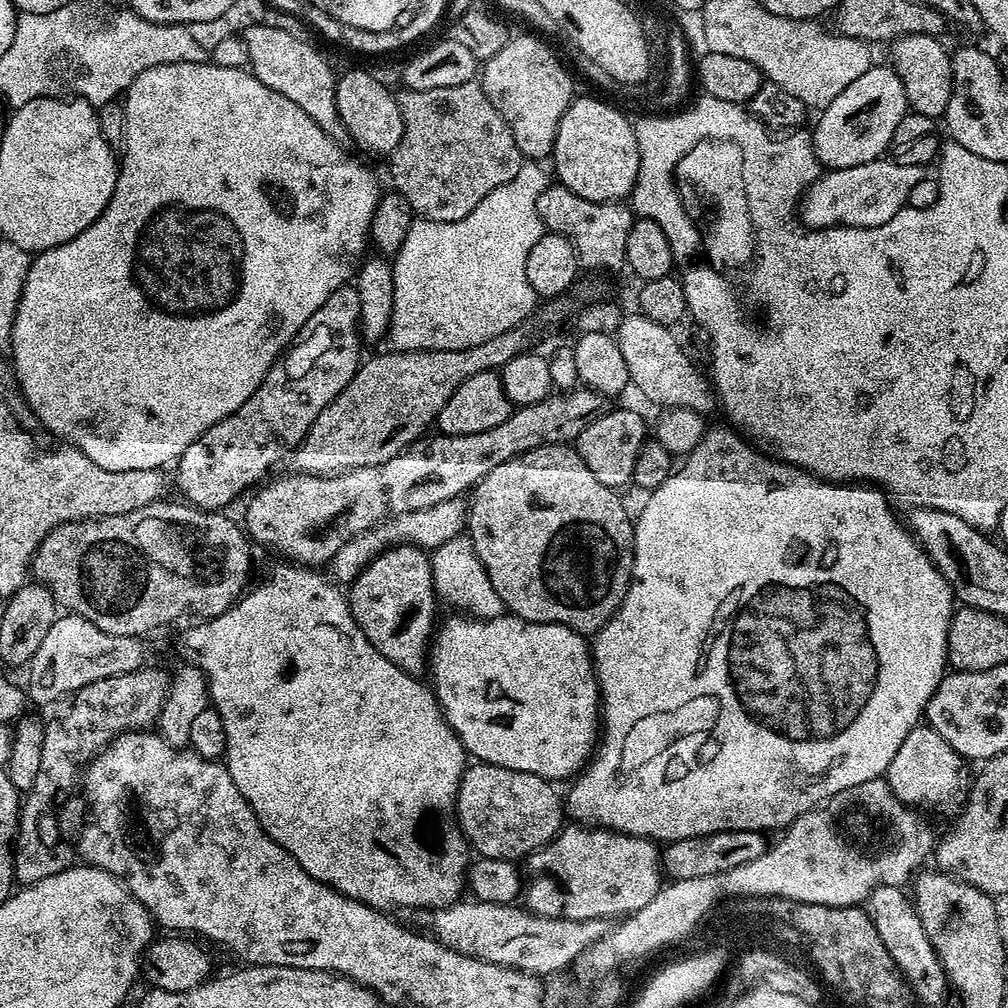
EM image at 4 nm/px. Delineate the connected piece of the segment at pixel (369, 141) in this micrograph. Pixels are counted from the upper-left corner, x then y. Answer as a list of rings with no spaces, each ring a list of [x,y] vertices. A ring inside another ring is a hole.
[[[348,72],[337,79],[336,105],[338,118],[342,118],[342,126],[346,126],[357,149],[372,156],[391,157],[398,142],[402,142],[402,114],[394,92],[368,72]]]

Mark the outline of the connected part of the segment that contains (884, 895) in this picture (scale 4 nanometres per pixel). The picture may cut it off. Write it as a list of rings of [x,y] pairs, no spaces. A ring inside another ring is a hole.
[[[878,886],[870,897],[871,911],[874,913],[874,921],[878,934],[890,954],[895,960],[899,971],[903,973],[905,981],[910,985],[911,991],[921,996],[924,1000],[940,1000],[944,991],[950,988],[950,981],[941,964],[936,949],[926,938],[922,930],[922,922],[916,916],[916,909],[903,896],[903,891],[894,886]]]

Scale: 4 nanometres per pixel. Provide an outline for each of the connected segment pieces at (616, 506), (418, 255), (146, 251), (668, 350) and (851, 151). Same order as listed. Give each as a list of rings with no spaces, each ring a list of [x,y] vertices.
[[[547,444],[538,446],[529,452],[523,452],[521,456],[515,456],[510,462],[502,462],[502,466],[494,466],[494,470],[490,470],[490,474],[483,476],[475,485],[471,496],[472,504],[470,500],[467,505],[467,535],[471,539],[472,548],[478,554],[494,590],[498,590],[498,598],[502,598],[505,609],[511,615],[520,620],[527,620],[530,624],[565,624],[567,628],[572,628],[578,633],[595,634],[619,610],[620,603],[628,592],[628,584],[632,580],[632,563],[636,545],[634,520],[624,508],[621,493],[615,488],[602,486],[602,482],[598,482],[598,478],[594,478],[592,471],[584,465],[575,447],[566,444]]]
[[[536,162],[521,163],[518,174],[514,178],[510,178],[510,182],[498,186],[498,190],[490,190],[490,194],[486,194],[486,198],[482,198],[482,202],[478,202],[478,206],[474,206],[474,210],[470,210],[470,214],[466,214],[466,218],[462,218],[458,222],[413,219],[402,246],[396,251],[395,257],[391,261],[392,277],[394,278],[394,310],[392,311],[390,341],[392,340],[391,347],[393,349],[411,352],[413,350],[473,348],[475,344],[486,342],[506,330],[519,328],[525,323],[523,320],[535,310],[536,303],[538,303],[536,291],[533,290],[526,278],[526,254],[530,254],[530,246],[534,246],[534,242],[538,242],[538,238],[543,236],[546,231],[542,218],[538,218],[536,203],[538,194],[542,194],[542,190],[548,188],[550,176],[548,177],[540,167],[541,165]]]
[[[174,62],[173,64],[154,66],[150,70],[142,70],[142,74],[138,74],[138,78],[134,78],[134,82],[126,90],[122,103],[126,114],[126,134],[122,145],[124,160],[122,156],[119,161],[117,184],[114,186],[113,196],[105,209],[98,214],[93,224],[87,226],[76,237],[72,237],[69,241],[62,242],[61,245],[56,245],[52,249],[37,252],[31,257],[31,264],[25,276],[24,286],[16,303],[16,316],[13,318],[10,347],[10,360],[14,365],[16,379],[20,383],[24,400],[31,408],[31,415],[35,418],[37,416],[54,435],[61,436],[64,442],[67,442],[73,448],[77,448],[82,454],[86,454],[86,458],[90,458],[90,462],[102,466],[102,470],[110,470],[111,472],[150,470],[151,468],[163,469],[164,464],[169,463],[168,465],[171,465],[179,460],[186,450],[186,446],[190,446],[190,442],[194,442],[210,426],[214,426],[230,414],[234,414],[251,398],[254,390],[258,390],[258,386],[266,378],[266,374],[272,368],[272,363],[280,359],[288,345],[295,340],[296,335],[302,330],[304,323],[314,314],[314,310],[318,310],[318,306],[322,306],[322,302],[326,302],[326,298],[330,298],[330,294],[334,294],[334,290],[345,287],[353,279],[358,268],[356,256],[361,255],[360,257],[363,257],[365,255],[364,244],[366,248],[372,231],[374,210],[382,195],[382,188],[376,185],[376,180],[372,177],[372,172],[366,165],[351,160],[348,157],[349,153],[329,138],[326,130],[322,130],[322,126],[318,126],[318,122],[314,122],[314,118],[310,118],[310,114],[306,114],[306,110],[294,106],[294,102],[290,102],[290,98],[270,90],[270,86],[262,86],[262,82],[258,82],[258,78],[252,75],[251,71],[231,68],[230,66],[218,66],[211,62],[203,64],[198,62]]]
[[[635,314],[625,315],[617,325],[614,335],[622,358],[626,358],[626,370],[631,387],[637,388],[652,404],[664,408],[689,408],[701,414],[708,414],[712,408],[714,392],[700,372],[688,361],[686,353],[676,341],[675,331],[666,325],[659,325],[650,318]]]
[[[868,68],[862,78],[854,78],[854,82],[817,115],[820,117],[816,120],[816,129],[810,132],[816,159],[828,170],[862,166],[881,159],[888,152],[898,122],[909,112],[906,90],[895,68]]]

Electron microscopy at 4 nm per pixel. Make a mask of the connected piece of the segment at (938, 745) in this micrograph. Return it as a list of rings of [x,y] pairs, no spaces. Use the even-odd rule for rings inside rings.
[[[918,726],[910,730],[902,746],[898,746],[898,754],[894,754],[890,762],[886,779],[903,804],[944,804],[951,796],[958,795],[964,784],[964,772],[960,764],[962,757],[950,747],[946,738],[942,738],[942,734],[930,726]]]

